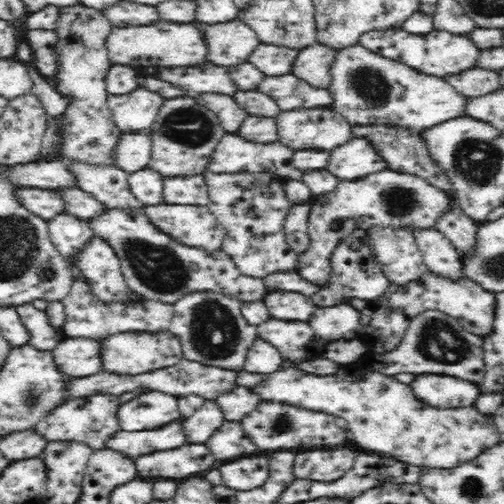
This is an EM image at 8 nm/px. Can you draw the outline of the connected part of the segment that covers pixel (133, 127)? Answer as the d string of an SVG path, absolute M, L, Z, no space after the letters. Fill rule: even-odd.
M139 86L128 94L108 93L107 105L123 133L148 131L154 124L164 100L158 92Z

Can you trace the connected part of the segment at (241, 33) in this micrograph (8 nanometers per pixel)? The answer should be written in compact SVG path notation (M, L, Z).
M240 17L222 24L198 23L198 27L208 41L206 60L229 68L248 61L248 56L263 43L258 33Z

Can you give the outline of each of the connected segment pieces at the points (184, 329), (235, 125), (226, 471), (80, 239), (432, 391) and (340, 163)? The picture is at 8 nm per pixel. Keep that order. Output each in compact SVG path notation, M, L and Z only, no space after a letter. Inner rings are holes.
M198 292L173 304L174 316L169 330L180 339L184 359L225 369L242 370L258 330L242 314L243 302L216 292Z
M205 92L195 96L200 103L218 115L220 125L227 133L237 133L240 126L244 124L244 120L249 116L248 111L240 107L233 96L213 92Z
M244 458L220 466L222 482L234 490L252 490L258 488L268 478L268 460L266 458Z
M64 213L54 217L48 221L52 242L60 254L69 259L76 258L86 248L86 244L95 238L95 233L88 222L77 216Z
M415 376L412 384L418 399L441 409L473 406L481 395L480 386L454 376Z
M354 137L346 144L333 148L326 168L342 181L364 178L384 169L389 169L388 164L368 137Z

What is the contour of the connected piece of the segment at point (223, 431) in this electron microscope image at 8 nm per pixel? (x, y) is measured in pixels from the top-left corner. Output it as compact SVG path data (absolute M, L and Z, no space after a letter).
M228 421L208 442L206 446L214 452L216 460L230 460L240 456L258 454L260 448L246 435L240 422Z

